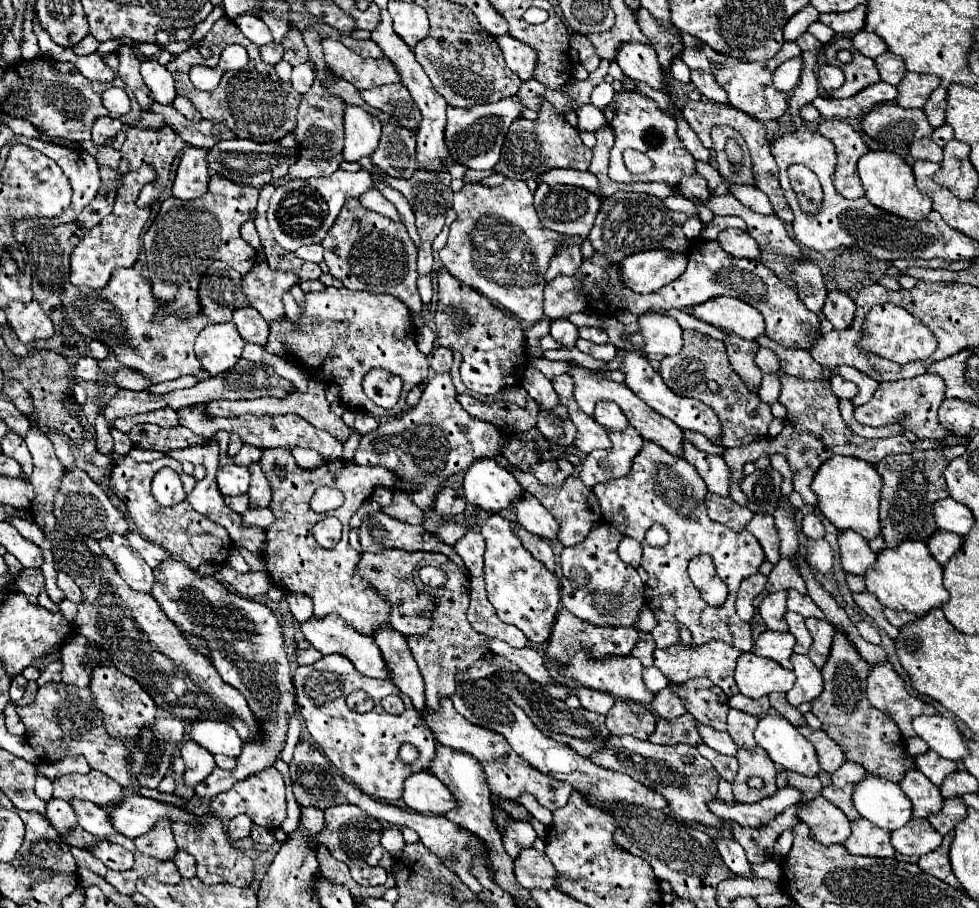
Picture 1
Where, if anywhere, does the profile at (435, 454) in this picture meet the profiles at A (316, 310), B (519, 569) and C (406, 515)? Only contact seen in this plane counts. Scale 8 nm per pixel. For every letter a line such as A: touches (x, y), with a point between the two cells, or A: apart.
A: touches (395, 415)
B: apart
C: touches (411, 502)

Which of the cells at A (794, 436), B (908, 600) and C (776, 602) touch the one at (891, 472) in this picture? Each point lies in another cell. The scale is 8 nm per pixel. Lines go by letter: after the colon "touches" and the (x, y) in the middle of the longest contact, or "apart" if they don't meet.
A: touches (893, 454)
B: touches (906, 541)
C: apart

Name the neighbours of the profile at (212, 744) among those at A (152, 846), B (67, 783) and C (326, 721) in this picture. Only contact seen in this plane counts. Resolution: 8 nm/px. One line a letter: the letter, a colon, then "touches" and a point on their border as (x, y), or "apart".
A: apart
B: apart
C: apart

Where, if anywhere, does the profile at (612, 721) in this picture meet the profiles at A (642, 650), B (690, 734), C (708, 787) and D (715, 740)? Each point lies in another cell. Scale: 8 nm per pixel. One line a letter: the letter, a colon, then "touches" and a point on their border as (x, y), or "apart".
A: apart
B: touches (654, 730)
C: touches (629, 735)
D: apart

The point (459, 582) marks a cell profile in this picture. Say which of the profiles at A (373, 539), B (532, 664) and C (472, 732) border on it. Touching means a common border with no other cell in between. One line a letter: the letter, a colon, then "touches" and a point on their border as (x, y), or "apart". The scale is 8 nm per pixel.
A: touches (458, 567)
B: touches (485, 645)
C: touches (439, 707)

